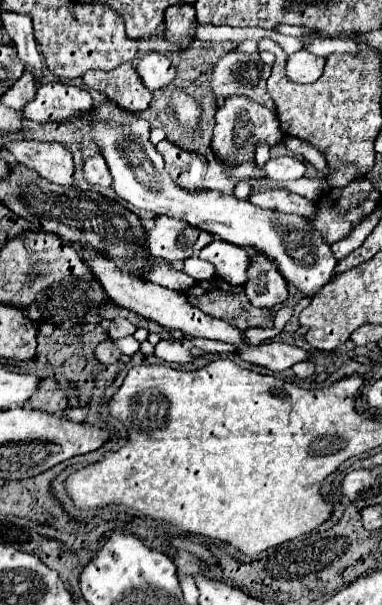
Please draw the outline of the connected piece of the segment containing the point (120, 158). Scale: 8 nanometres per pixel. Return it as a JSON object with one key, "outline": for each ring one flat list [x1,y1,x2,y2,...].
{"outline":[[105,101,101,107,91,111,89,121,93,127,93,139,111,167,113,187,121,199,137,209,187,221,191,227,217,235,227,243,251,247,263,253,267,259,277,263,281,275,291,279,305,297,313,297,329,283,337,259,331,253,331,245,315,227,309,225,307,219,293,213,287,215,281,211,261,209,251,201,237,199,235,195,219,191,187,191,179,187,169,173,165,173,163,159,155,151,155,145,149,143,149,123,115,107,111,101]]}

